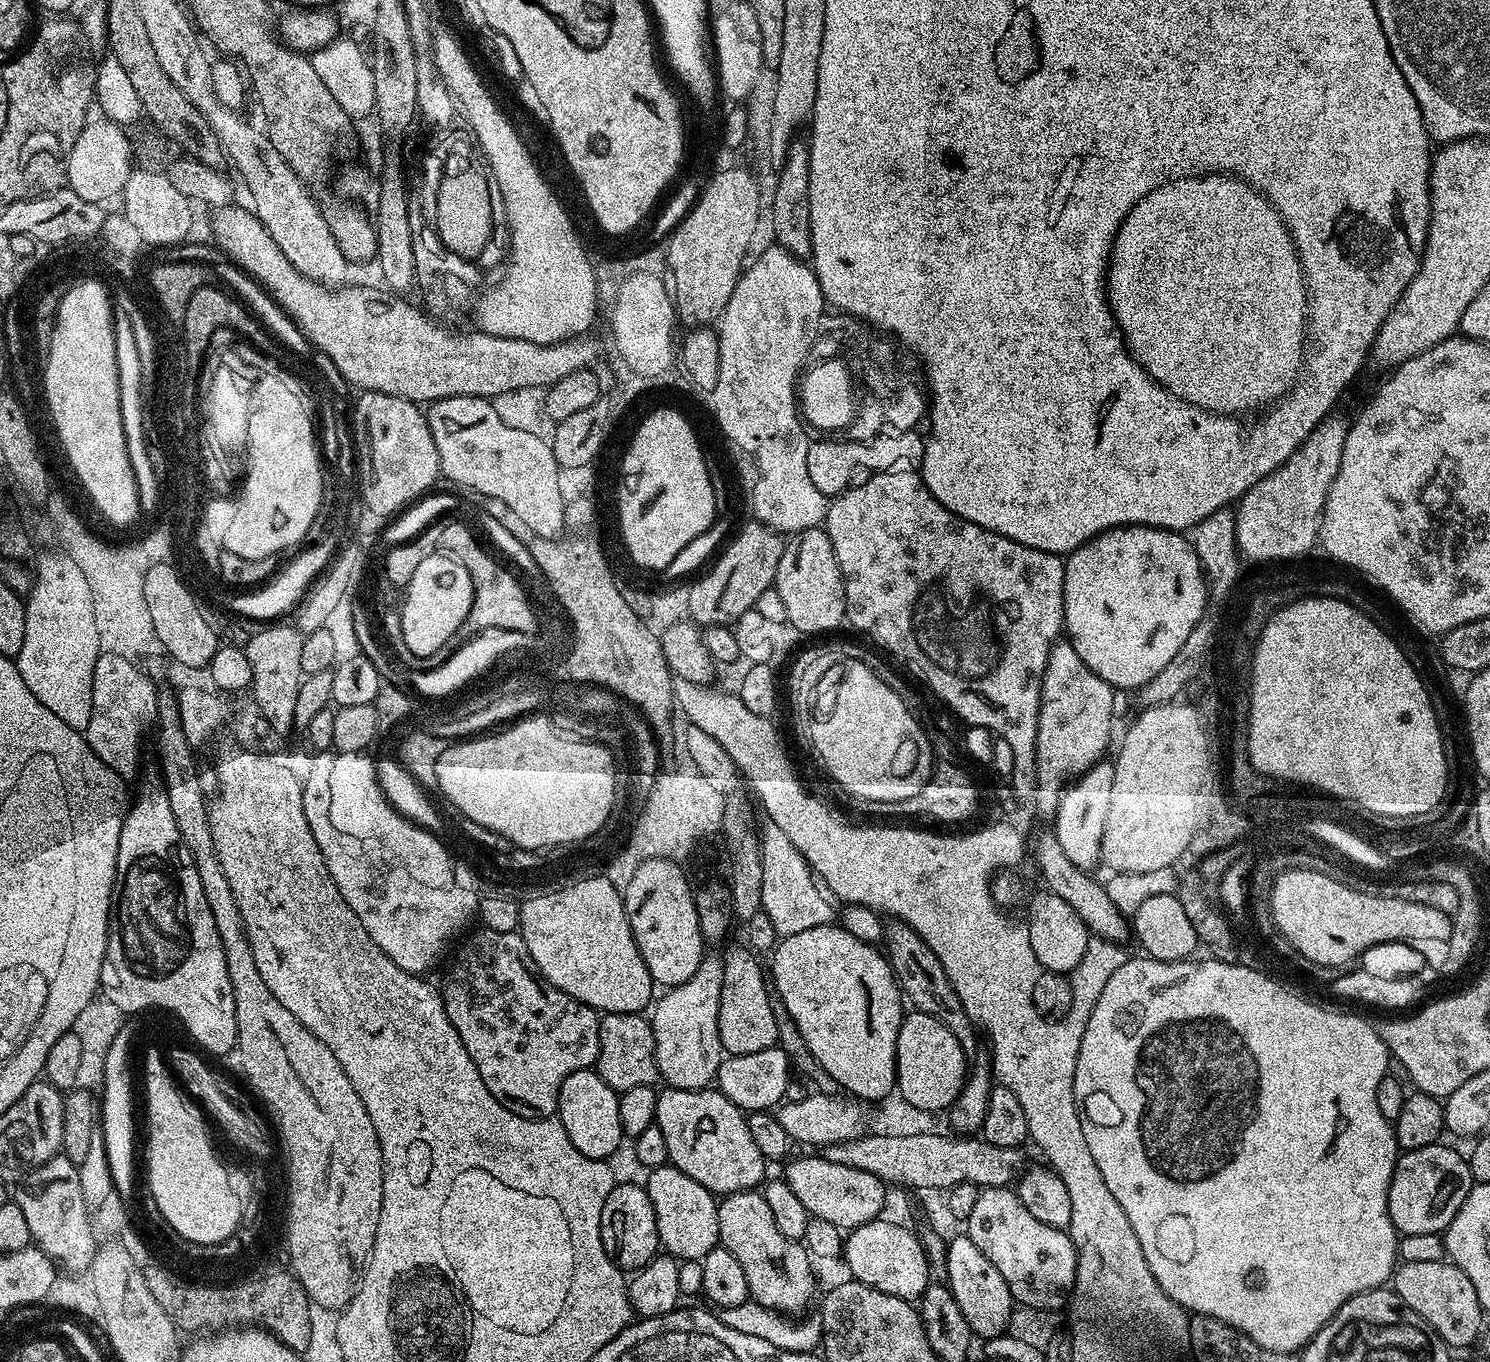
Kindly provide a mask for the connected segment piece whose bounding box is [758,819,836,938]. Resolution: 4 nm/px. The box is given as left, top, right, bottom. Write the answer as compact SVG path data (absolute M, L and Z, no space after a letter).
M765 819L763 823L758 830L762 866L761 909L773 922L777 935L783 938L814 926L833 923L836 918L834 910L822 896L823 891L802 854L798 853L798 848L772 820Z

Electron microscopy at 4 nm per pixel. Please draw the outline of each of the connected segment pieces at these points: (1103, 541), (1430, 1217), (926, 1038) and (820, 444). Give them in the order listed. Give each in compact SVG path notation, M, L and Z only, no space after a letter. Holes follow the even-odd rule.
M1124 524L1120 528L1105 528L1104 531L1073 550L1064 560L1063 631L1074 646L1074 650L1078 650L1078 658L1082 658L1082 662L1086 662L1086 666L1090 670L1094 670L1094 674L1098 674L1108 684L1111 684L1113 689L1139 690L1143 688L1146 682L1150 682L1150 678L1154 678L1154 674L1158 674L1158 670L1162 670L1166 666L1166 662L1170 662L1170 658L1174 658L1174 654L1181 649L1189 635L1189 631L1193 629L1192 620L1198 620L1198 605L1203 601L1203 589L1198 586L1196 572L1198 562L1188 553L1190 547L1191 543L1179 532L1170 532L1167 528L1151 528L1145 524Z
M1444 1142L1401 1151L1388 1191L1388 1213L1397 1233L1443 1233L1454 1222L1454 1214L1462 1210L1473 1183L1465 1153L1447 1148Z
M909 1011L898 1030L896 1088L900 1096L918 1110L943 1112L952 1107L964 1088L966 1059L958 1038L938 1018Z
M913 429L899 432L881 432L871 440L855 443L848 446L852 448L844 450L842 450L842 446L836 441L836 438L824 438L828 439L824 441L816 441L815 439L808 445L806 456L807 473L814 486L818 487L820 493L827 496L836 496L844 488L850 486L853 466L856 463L867 466L871 473L874 474L893 471L900 465L907 466L912 470L918 470L927 455L927 447L923 435L921 434L920 436L917 432ZM842 456L844 456L843 460Z

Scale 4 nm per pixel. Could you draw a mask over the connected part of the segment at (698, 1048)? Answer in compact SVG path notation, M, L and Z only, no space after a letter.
M705 956L702 962L699 963L698 970L694 972L694 977L687 979L686 982L678 985L677 987L667 989L663 994L664 996L660 999L660 997L653 1003L653 1006L651 1007L650 1013L652 1012L652 1016L650 1015L650 1023L652 1026L652 1033L654 1034L655 1038L655 1060L656 1060L656 1065L659 1068L660 1072L660 1077L661 1079L669 1086L672 1088L676 1089L700 1089L704 1087L709 1087L716 1079L716 1074L717 1070L720 1069L720 1064L722 1060L724 1059L724 1051L721 1046L721 1038L720 1035L718 1034L718 1010L720 1009L720 1004L721 1004L721 990L722 990L722 977L725 974L725 968L724 968L724 962L721 957L716 956L716 958L712 958L712 956Z

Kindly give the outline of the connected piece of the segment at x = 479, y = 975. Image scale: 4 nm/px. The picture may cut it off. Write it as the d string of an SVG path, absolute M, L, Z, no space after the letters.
M489 928L479 931L474 933L461 946L460 953L456 956L456 961L448 968L448 977L444 980L444 988L442 987L446 1014L450 1018L454 1030L458 1030L458 1038L462 1042L462 1046L466 1046L466 1054L470 1054L478 1074L482 1074L482 1082L486 1082L486 1090L490 1090L490 1094L494 1094L494 1098L498 1098L498 1102L502 1102L502 1106L506 1106L514 1114L525 1116L531 1120L547 1120L555 1117L557 1115L556 1107L558 1106L558 1094L562 1090L562 1082L566 1082L566 1078L570 1078L570 1074L574 1074L583 1068L592 1068L596 1063L598 1050L600 1049L600 1016L596 1009L570 998L570 994L555 988L549 980L545 980L536 971L534 958L519 931L499 932Z

